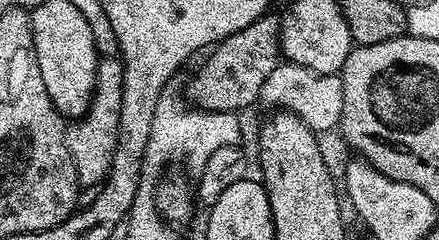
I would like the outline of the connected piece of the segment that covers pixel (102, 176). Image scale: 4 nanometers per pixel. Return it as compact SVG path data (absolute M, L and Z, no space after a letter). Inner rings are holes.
M104 57L96 64L96 91L92 94L92 103L81 119L75 120L67 128L68 148L76 166L76 176L81 188L100 187L107 180L108 171L112 167L112 158L116 152L116 143L120 139L120 110L122 109L122 93L124 92L124 64L119 58Z

